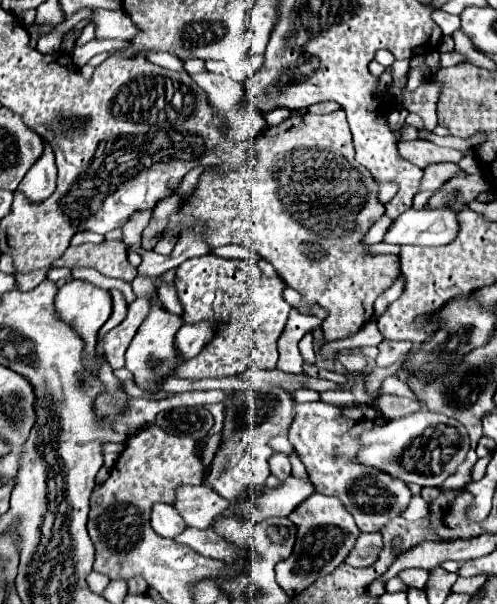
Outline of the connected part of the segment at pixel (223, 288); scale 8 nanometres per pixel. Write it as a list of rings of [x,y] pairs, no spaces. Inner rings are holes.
[[[216,255],[192,257],[176,269],[176,289],[180,303],[186,311],[186,323],[198,323],[206,319],[222,321],[224,325],[216,331],[214,339],[202,349],[202,353],[194,359],[188,359],[184,365],[178,367],[176,377],[184,379],[204,379],[204,377],[224,377],[224,375],[238,375],[246,369],[274,369],[278,361],[278,337],[284,331],[290,305],[282,297],[284,283],[280,277],[266,277],[258,263],[252,259],[222,259]]]

